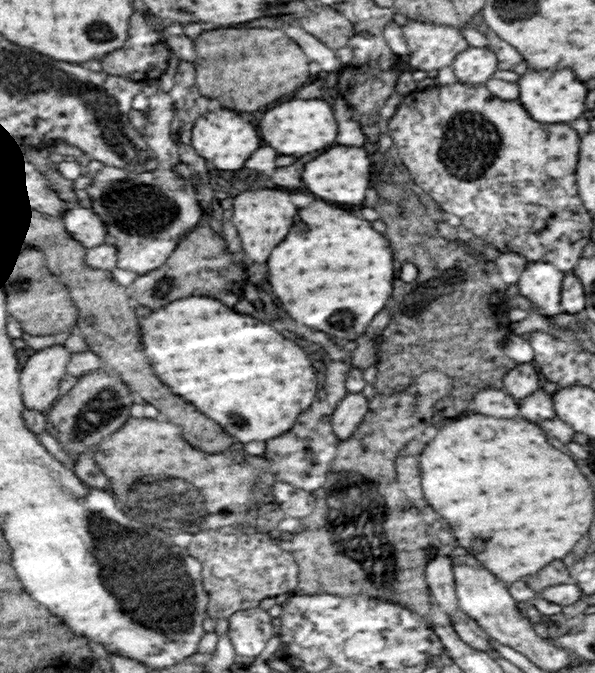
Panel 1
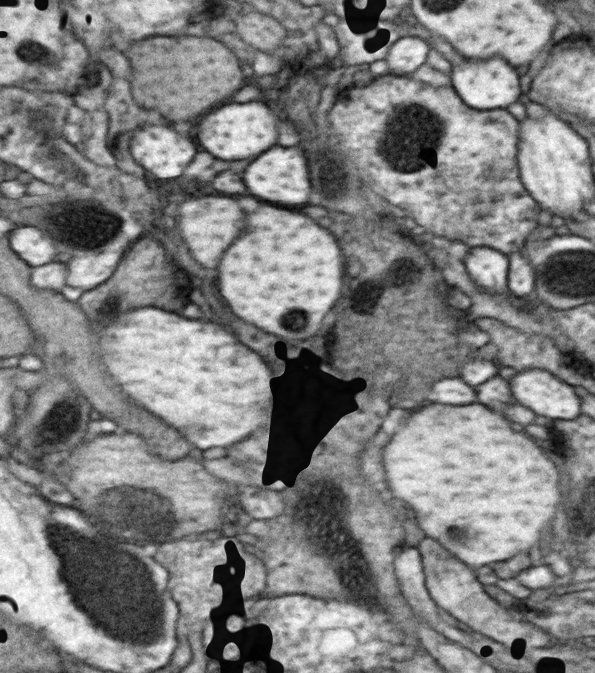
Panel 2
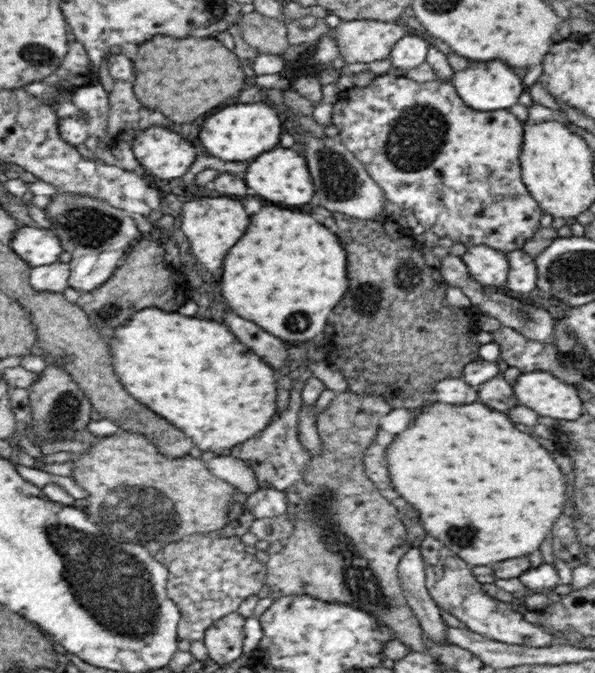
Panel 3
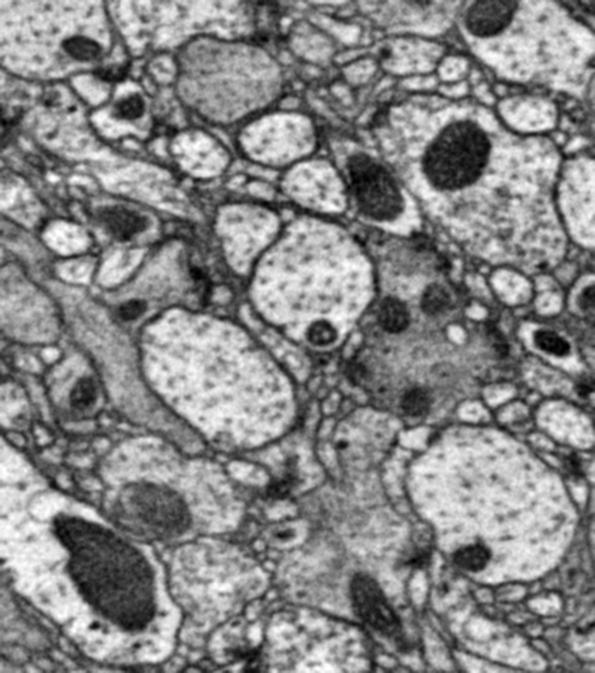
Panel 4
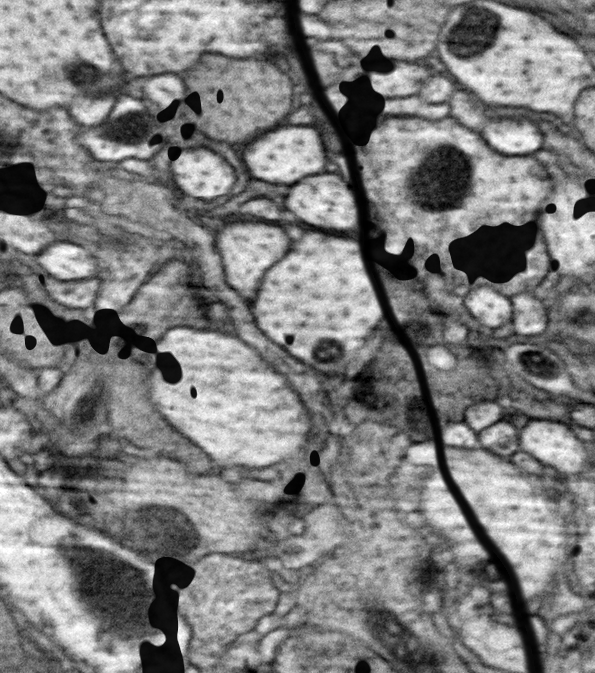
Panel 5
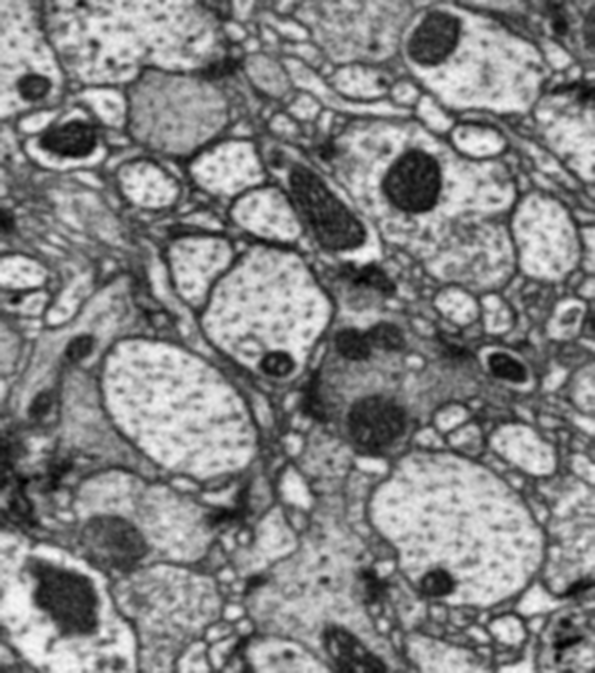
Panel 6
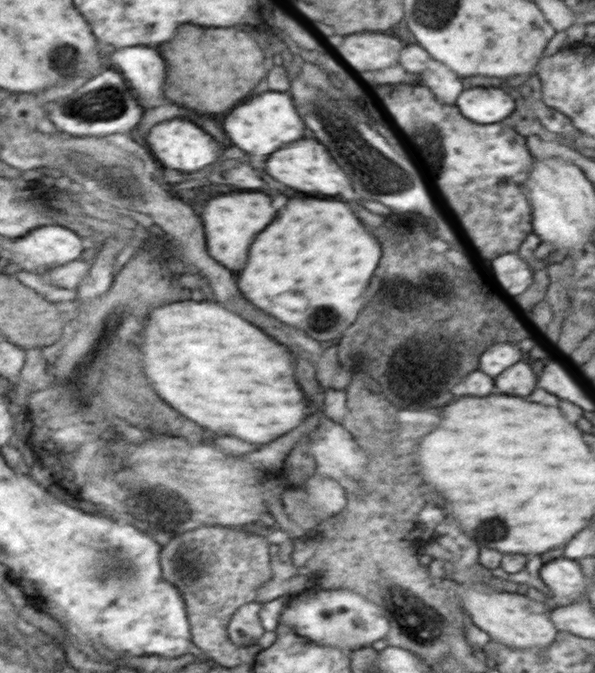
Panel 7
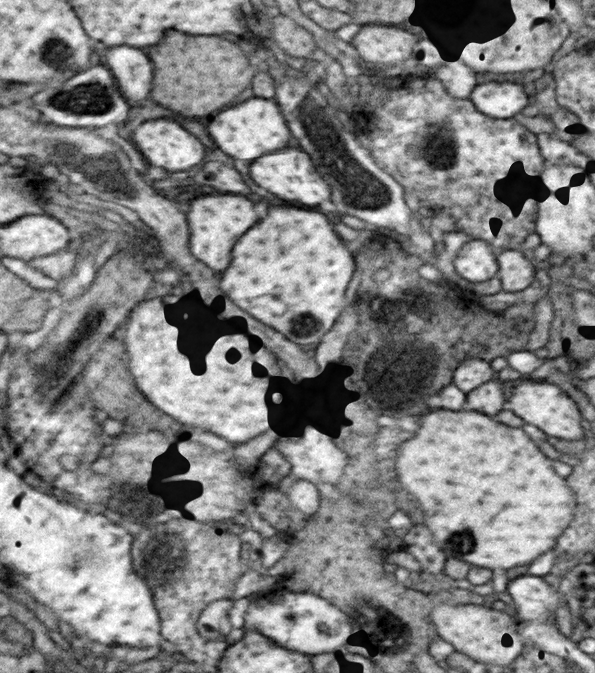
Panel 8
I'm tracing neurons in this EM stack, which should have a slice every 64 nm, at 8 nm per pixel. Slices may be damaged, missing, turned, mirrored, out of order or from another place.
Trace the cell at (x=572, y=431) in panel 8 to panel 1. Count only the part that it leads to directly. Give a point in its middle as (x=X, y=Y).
(x=588, y=413)

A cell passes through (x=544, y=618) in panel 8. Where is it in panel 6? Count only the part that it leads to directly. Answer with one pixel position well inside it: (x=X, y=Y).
(x=509, y=630)

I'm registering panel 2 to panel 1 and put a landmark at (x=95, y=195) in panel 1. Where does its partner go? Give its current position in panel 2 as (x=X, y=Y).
(x=36, y=213)

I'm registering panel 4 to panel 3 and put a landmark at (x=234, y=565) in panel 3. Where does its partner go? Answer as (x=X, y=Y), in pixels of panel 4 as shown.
(x=238, y=569)

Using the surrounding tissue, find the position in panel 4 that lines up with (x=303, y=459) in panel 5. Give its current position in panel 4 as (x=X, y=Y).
(x=297, y=442)

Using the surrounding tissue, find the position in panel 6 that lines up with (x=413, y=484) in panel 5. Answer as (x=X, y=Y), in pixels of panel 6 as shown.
(x=357, y=494)

